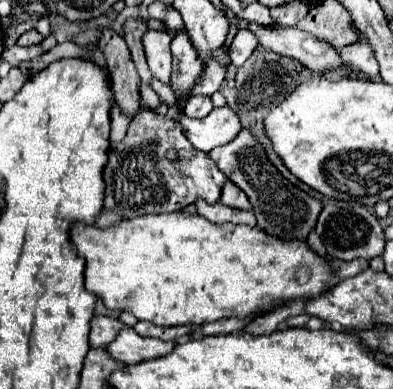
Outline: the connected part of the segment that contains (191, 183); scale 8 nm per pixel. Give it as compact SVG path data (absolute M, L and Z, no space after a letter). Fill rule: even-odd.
M140 112L130 122L124 142L110 146L110 160L104 168L104 182L104 208L120 214L122 218L136 218L144 214L176 212L196 202L198 198L204 198L208 204L214 205L220 200L222 184L226 184L228 180L206 152L196 150L186 140L178 122L150 112ZM168 148L176 148L180 156L176 168L166 160Z

